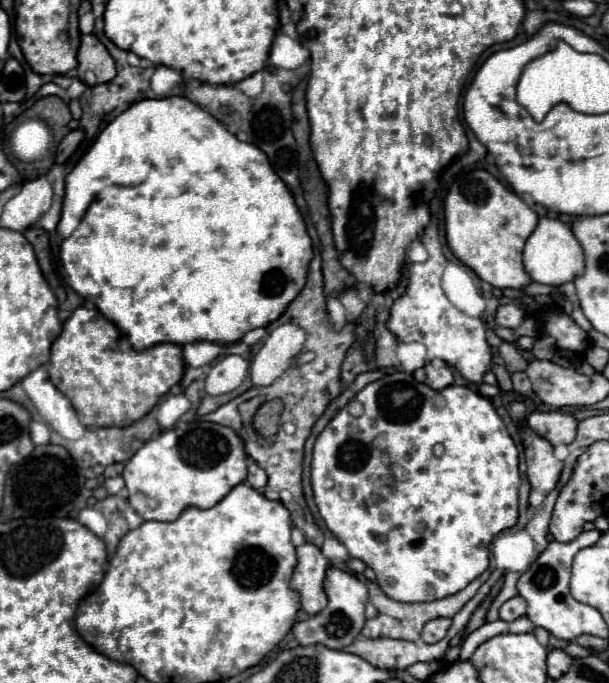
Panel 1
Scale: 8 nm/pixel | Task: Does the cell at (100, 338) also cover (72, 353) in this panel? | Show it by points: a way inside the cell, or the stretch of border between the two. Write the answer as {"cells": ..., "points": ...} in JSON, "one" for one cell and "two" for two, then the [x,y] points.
{"cells":"one","points":[[87,351]]}

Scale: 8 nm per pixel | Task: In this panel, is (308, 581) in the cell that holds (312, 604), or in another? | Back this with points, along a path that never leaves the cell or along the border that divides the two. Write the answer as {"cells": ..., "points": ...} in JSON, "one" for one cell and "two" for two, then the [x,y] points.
{"cells":"one","points":[[309,604]]}

